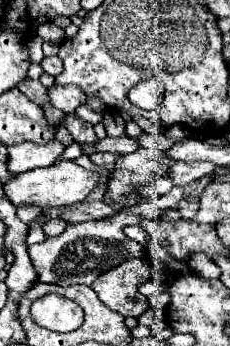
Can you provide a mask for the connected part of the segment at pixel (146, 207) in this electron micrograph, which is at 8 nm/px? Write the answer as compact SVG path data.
M173 186L165 196L155 198L139 198L135 206L121 210L113 218L93 220L83 224L71 224L67 230L55 238L45 238L41 244L29 246L29 256L33 260L35 270L39 272L39 282L53 282L61 286L69 284L91 284L99 274L119 266L123 260L143 256L143 246L129 240L123 234L123 226L127 224L141 224L143 218L157 218L159 212L179 208L181 200L185 198L183 186Z

